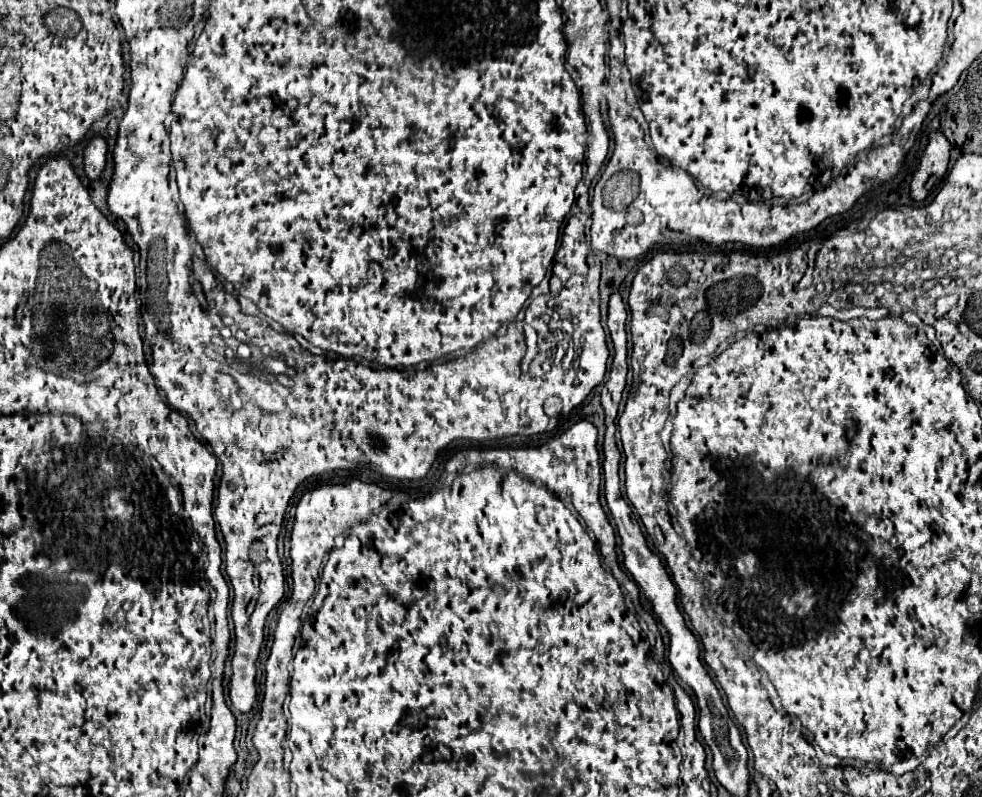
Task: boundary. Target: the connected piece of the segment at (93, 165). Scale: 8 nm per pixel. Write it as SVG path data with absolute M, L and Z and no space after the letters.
M94 135L84 147L84 171L88 179L98 179L106 165L106 139L102 135Z

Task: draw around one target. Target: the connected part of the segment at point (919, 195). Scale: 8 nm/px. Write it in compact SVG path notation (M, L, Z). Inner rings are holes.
M932 131L928 135L928 145L920 157L916 173L910 181L910 195L914 201L924 201L928 191L938 183L948 169L950 143L942 131Z

